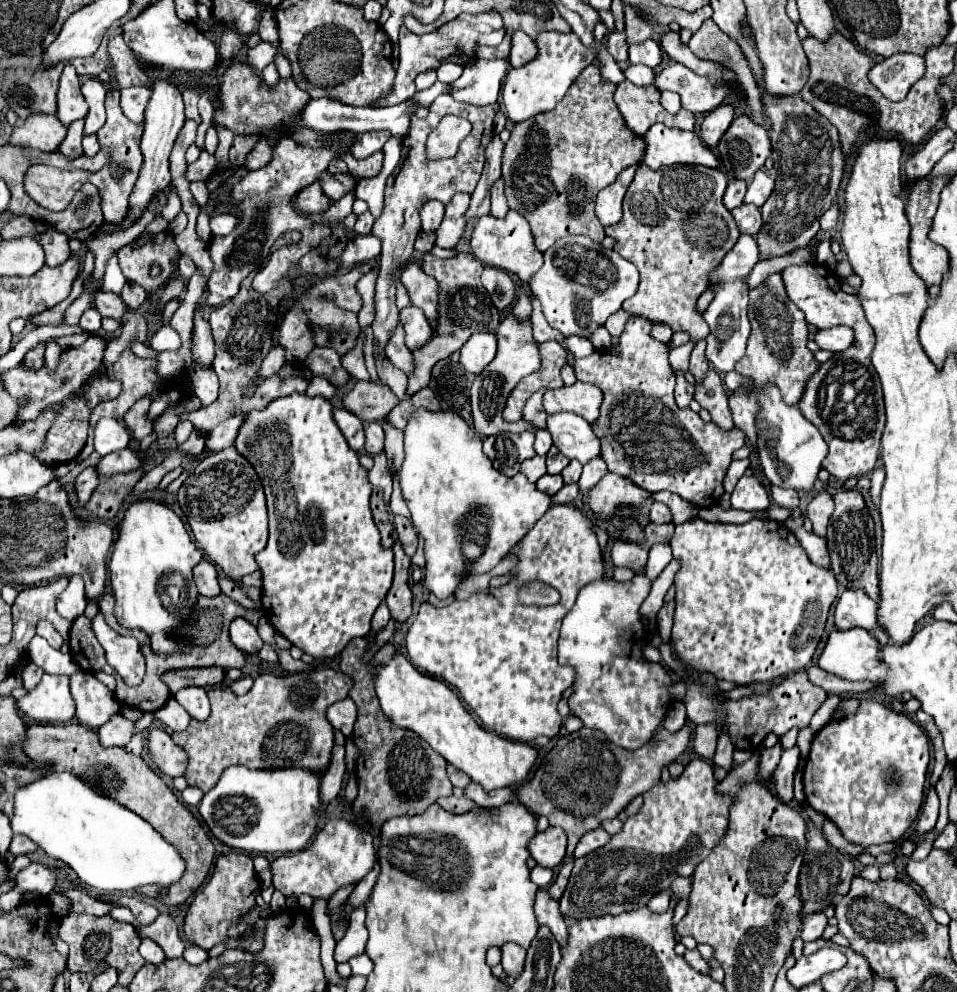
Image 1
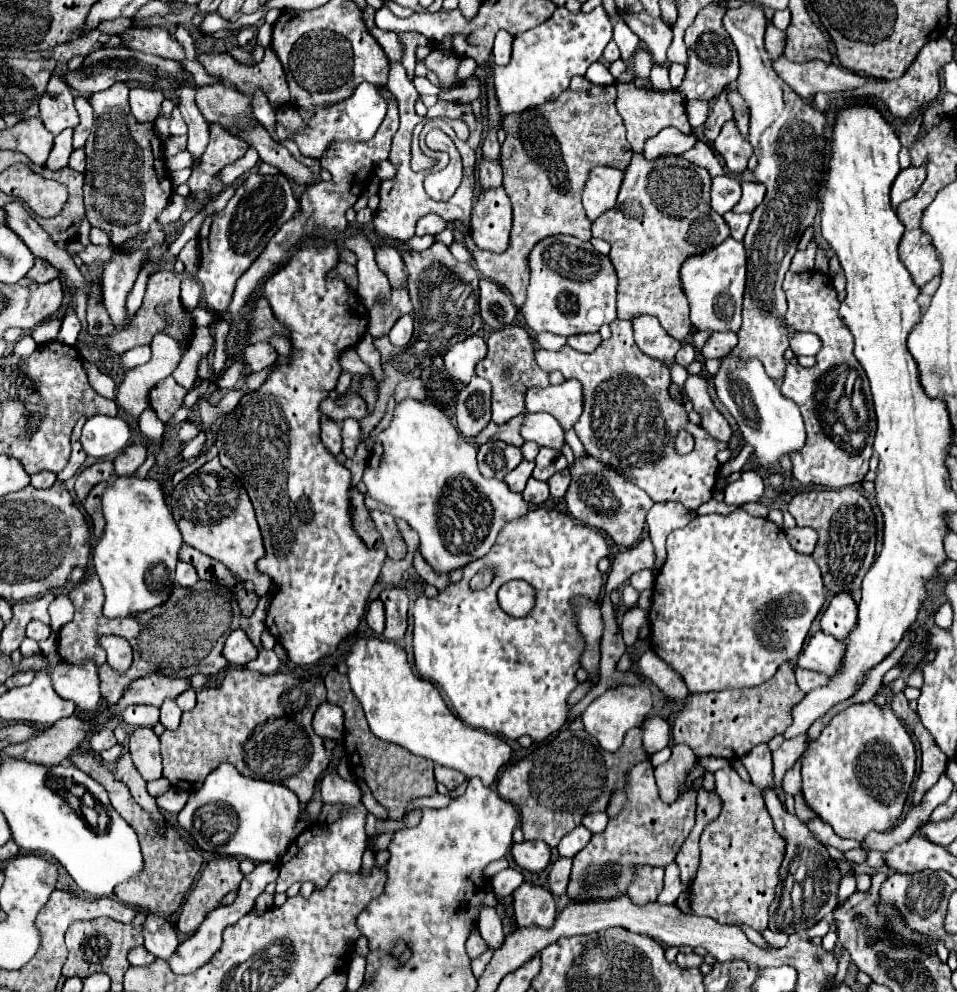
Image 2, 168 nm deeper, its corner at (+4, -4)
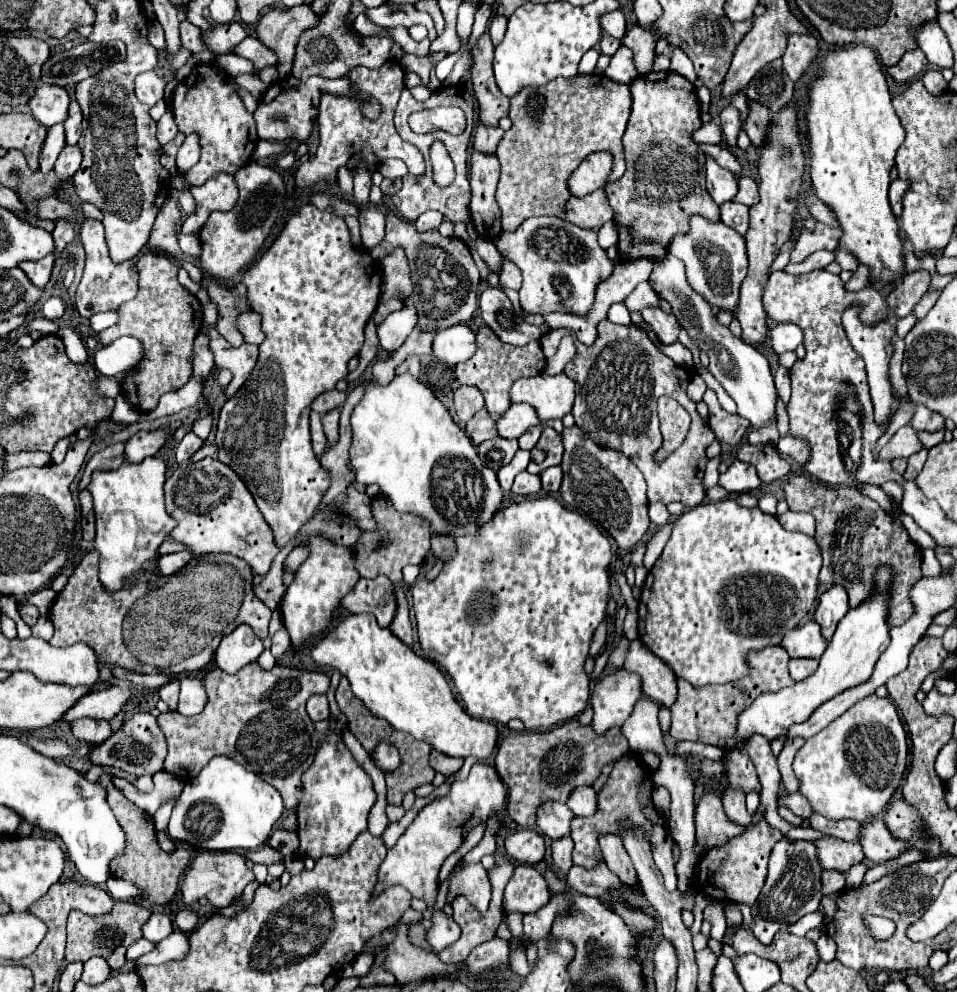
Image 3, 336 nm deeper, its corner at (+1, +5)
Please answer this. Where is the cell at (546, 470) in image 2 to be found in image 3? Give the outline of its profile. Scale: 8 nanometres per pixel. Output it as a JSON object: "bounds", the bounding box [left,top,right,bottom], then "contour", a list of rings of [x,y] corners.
{"bounds":[527,427,563,475],"contour":[[[545,427],[541,439],[537,441],[537,445],[531,451],[531,461],[527,465],[527,473],[537,475],[537,473],[541,473],[543,469],[547,469],[551,465],[559,465],[561,455],[563,455],[561,435],[555,429]]]}

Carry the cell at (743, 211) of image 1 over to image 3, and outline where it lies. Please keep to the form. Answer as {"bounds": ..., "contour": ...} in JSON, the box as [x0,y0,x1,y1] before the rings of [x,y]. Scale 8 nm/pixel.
{"bounds":[721,201,749,235],"contour":[[[729,201],[729,203],[723,203],[721,205],[721,221],[729,227],[733,227],[737,233],[745,235],[747,227],[749,227],[749,209],[735,203],[735,201]]]}

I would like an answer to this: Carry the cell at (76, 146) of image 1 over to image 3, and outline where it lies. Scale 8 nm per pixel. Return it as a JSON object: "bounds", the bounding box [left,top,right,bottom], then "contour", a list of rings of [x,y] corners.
{"bounds":[39,123,65,173],"contour":[[[57,123],[47,129],[47,137],[39,155],[39,171],[49,173],[57,161],[57,155],[65,147],[65,133],[63,133],[63,123]]]}

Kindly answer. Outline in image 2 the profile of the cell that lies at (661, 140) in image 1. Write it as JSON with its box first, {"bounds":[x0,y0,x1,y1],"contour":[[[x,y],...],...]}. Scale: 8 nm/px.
{"bounds":[680,140,724,176],"contour":[[[698,140],[698,142],[694,144],[694,148],[682,152],[680,158],[688,160],[688,162],[692,162],[692,164],[696,164],[696,166],[706,168],[706,170],[710,172],[710,176],[720,176],[720,174],[724,174],[724,168],[720,166],[714,150],[712,150],[706,142],[700,142],[700,140]]]}

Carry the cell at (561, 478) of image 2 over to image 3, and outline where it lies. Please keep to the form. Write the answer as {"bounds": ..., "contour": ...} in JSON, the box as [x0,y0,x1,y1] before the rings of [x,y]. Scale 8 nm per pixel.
{"bounds":[539,465,561,493],"contour":[[[557,465],[557,467],[549,467],[549,469],[545,469],[539,477],[541,477],[541,487],[545,489],[545,491],[549,491],[549,493],[557,493],[559,491],[559,487],[561,487],[561,467]]]}

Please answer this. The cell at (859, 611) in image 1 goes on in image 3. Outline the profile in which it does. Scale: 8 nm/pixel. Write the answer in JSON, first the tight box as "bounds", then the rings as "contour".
{"bounds":[813,585,849,641],"contour":[[[833,585],[825,593],[821,593],[813,619],[815,619],[815,623],[821,625],[823,639],[827,639],[827,641],[831,639],[837,623],[847,615],[847,611],[849,611],[849,599],[847,599],[847,591],[843,591],[843,587]]]}

